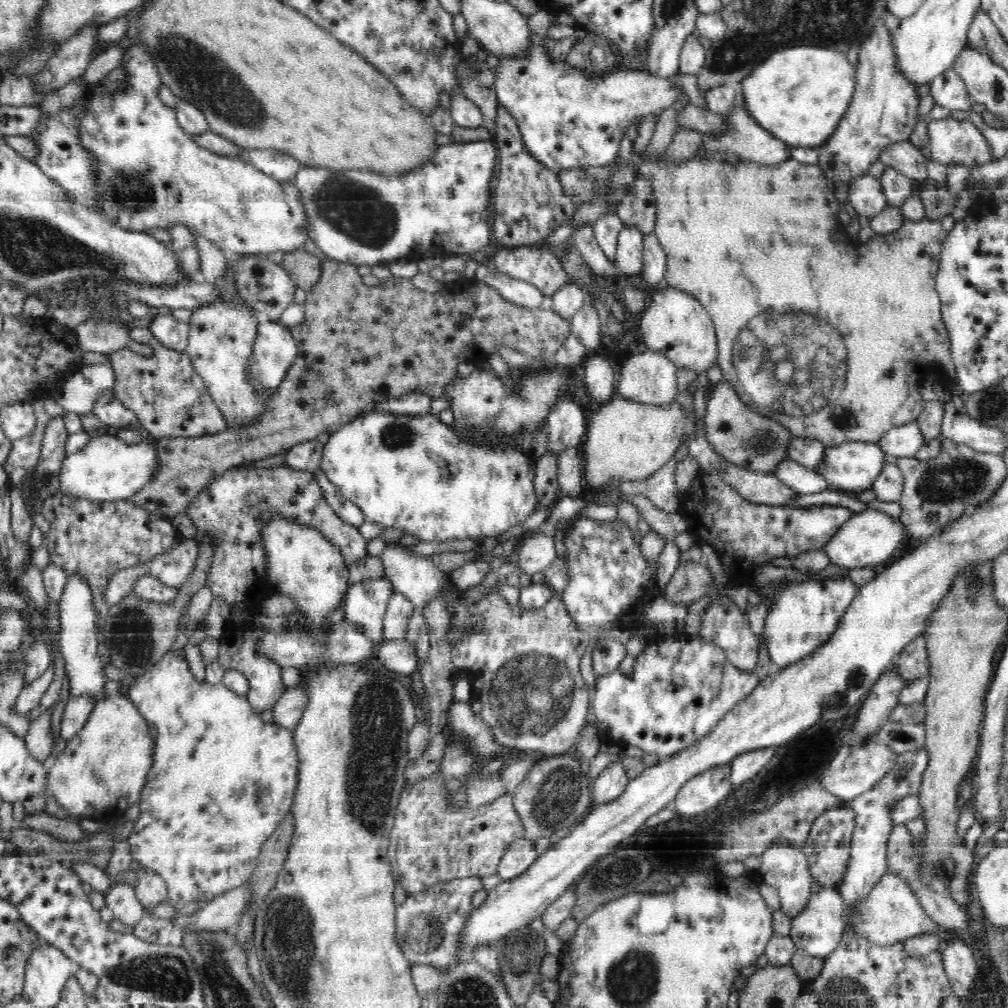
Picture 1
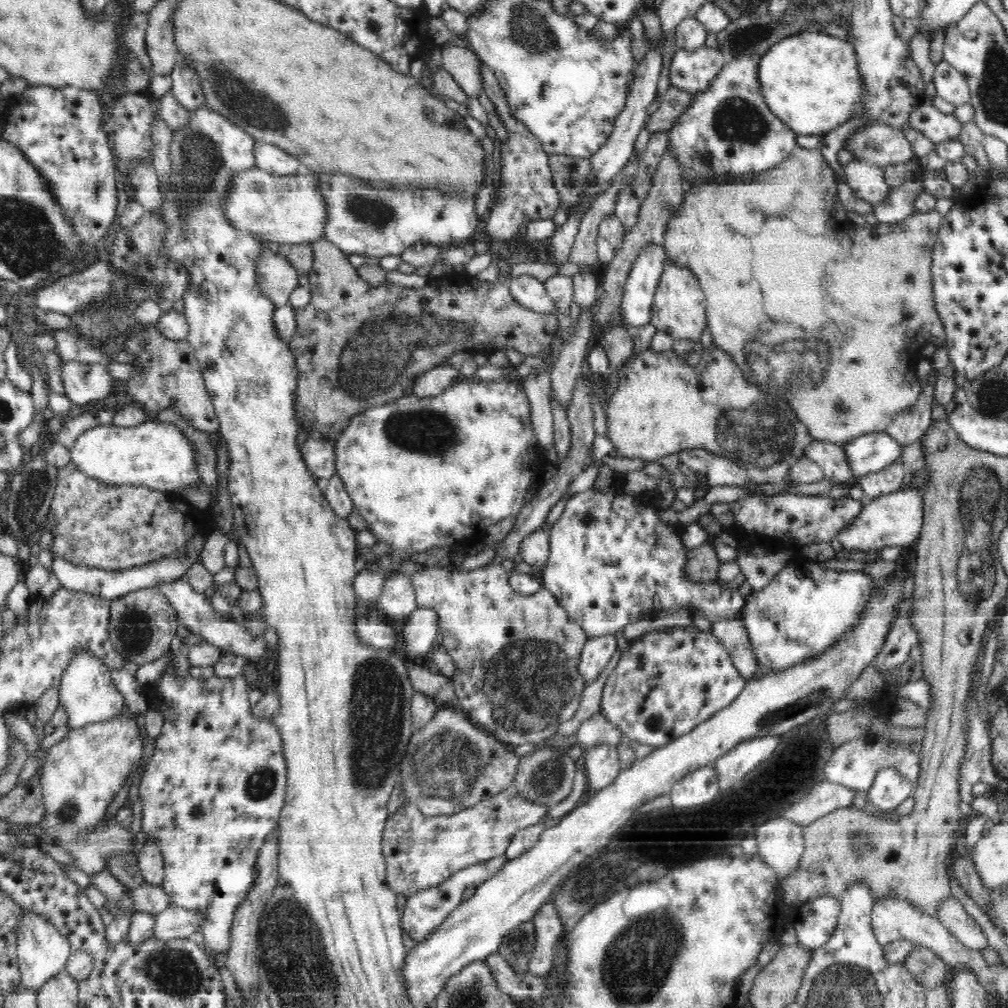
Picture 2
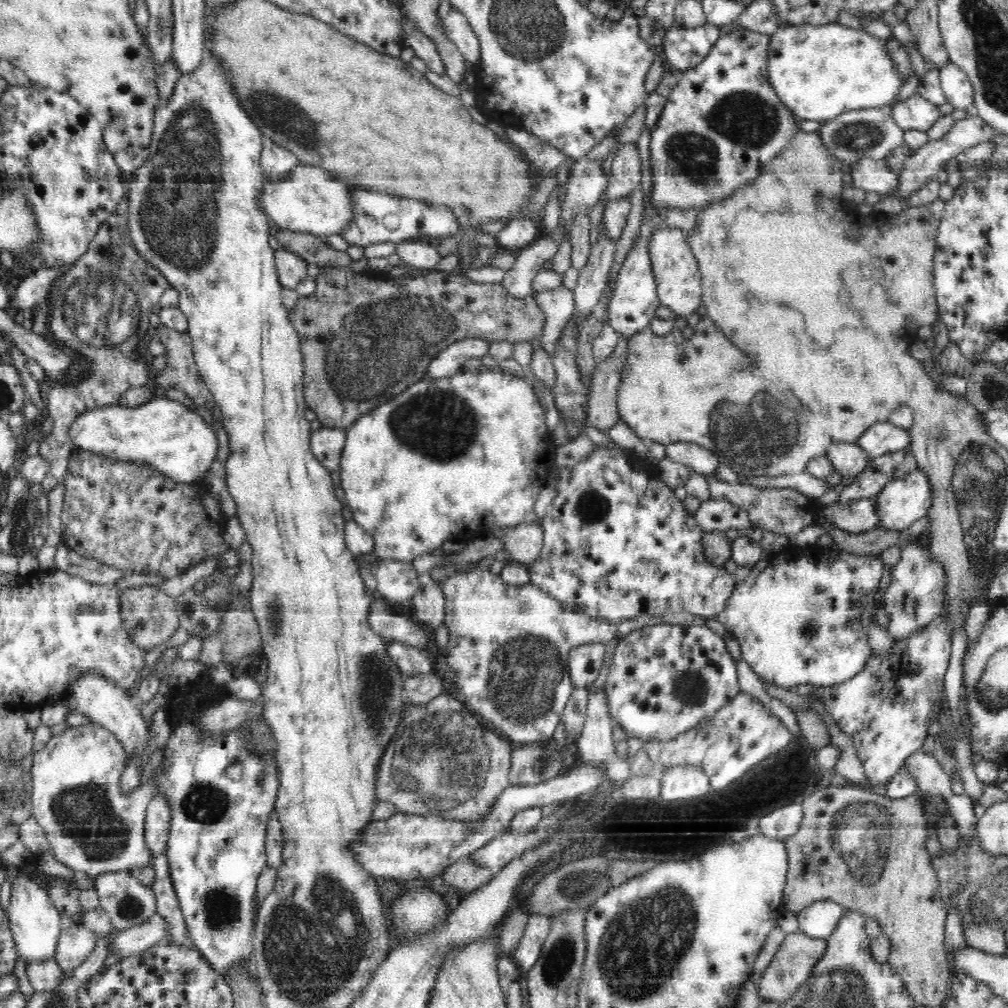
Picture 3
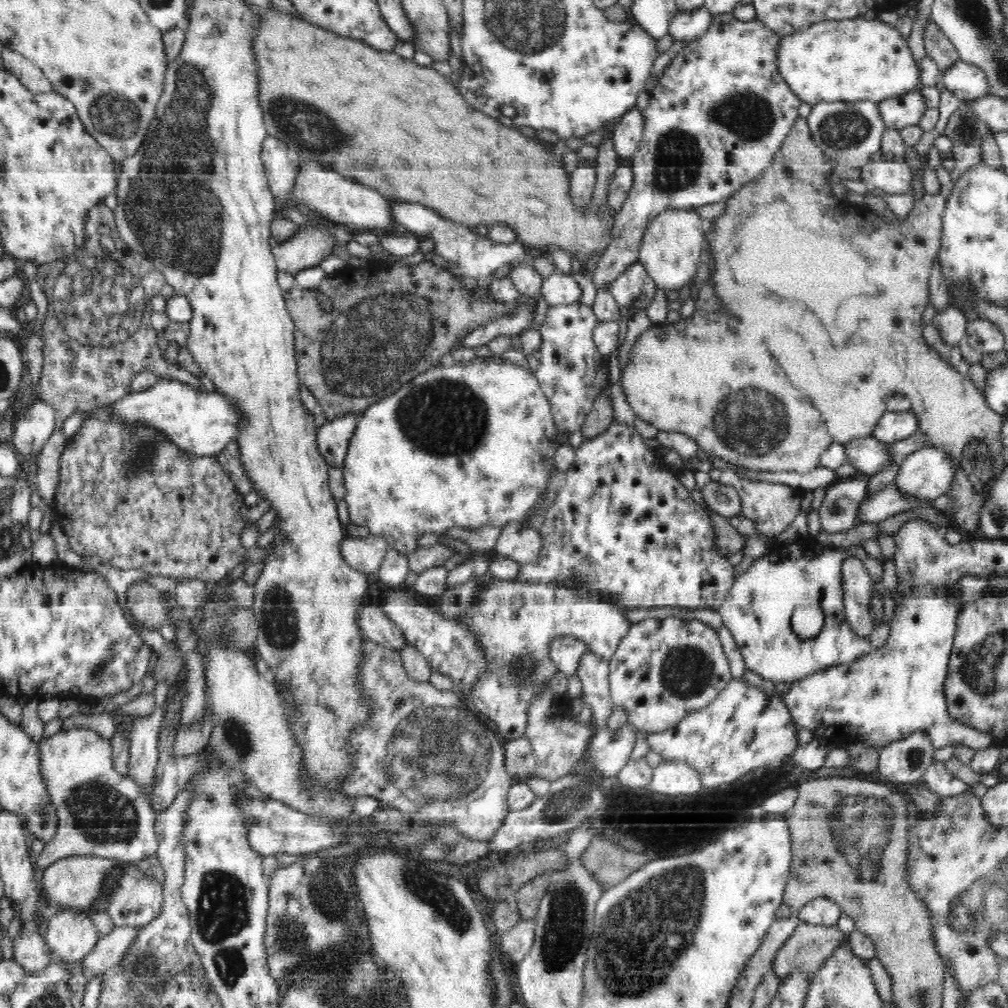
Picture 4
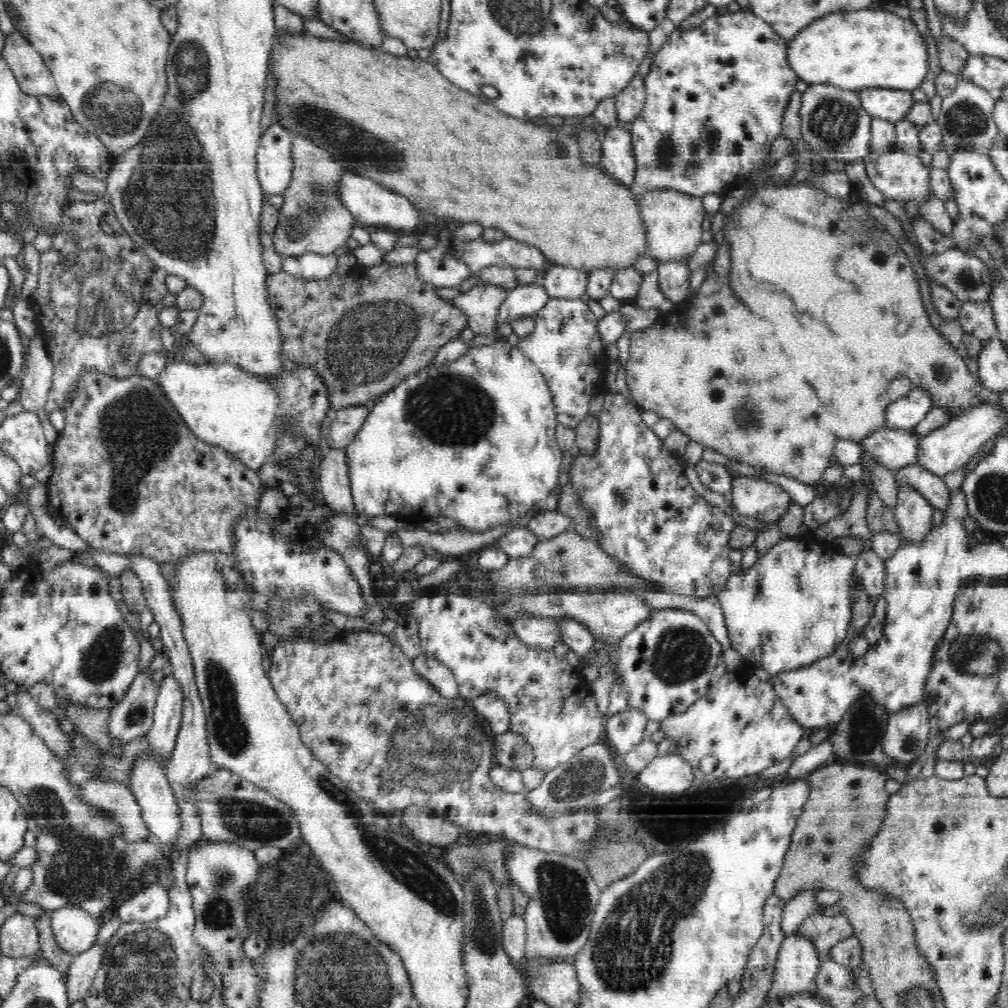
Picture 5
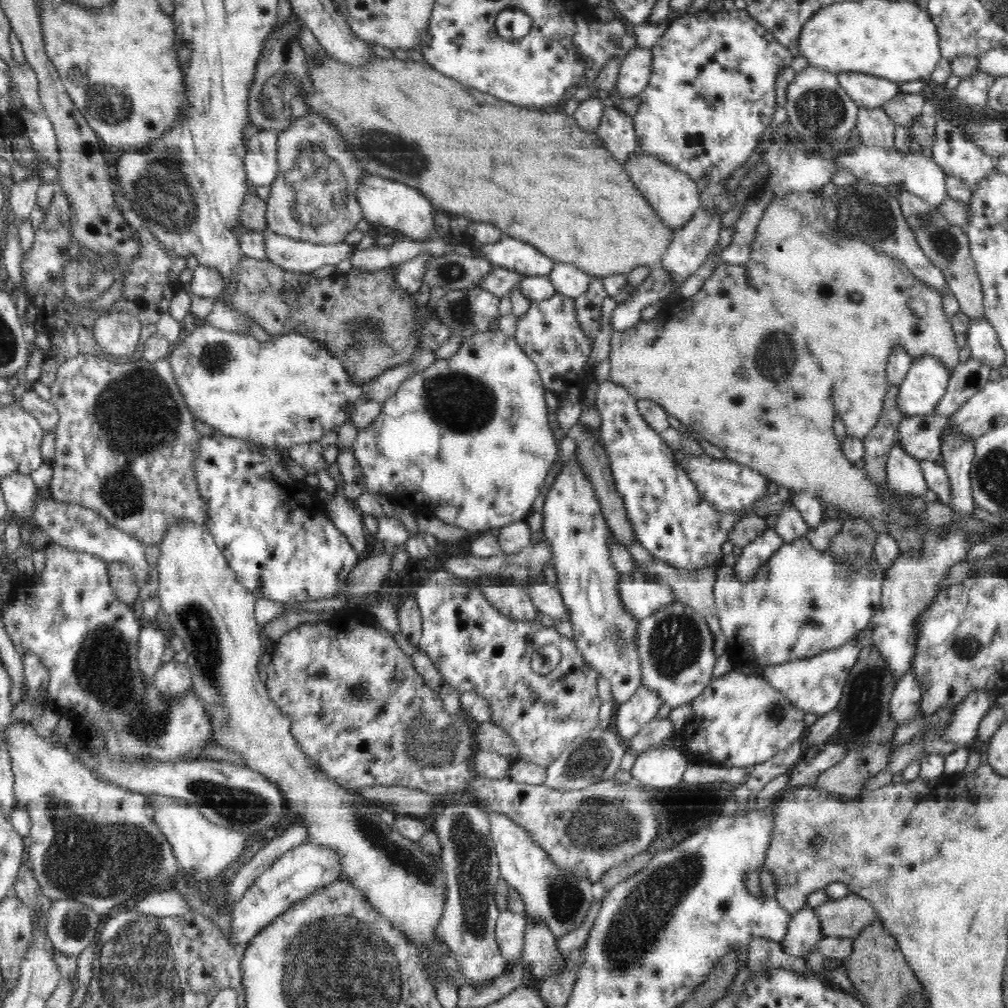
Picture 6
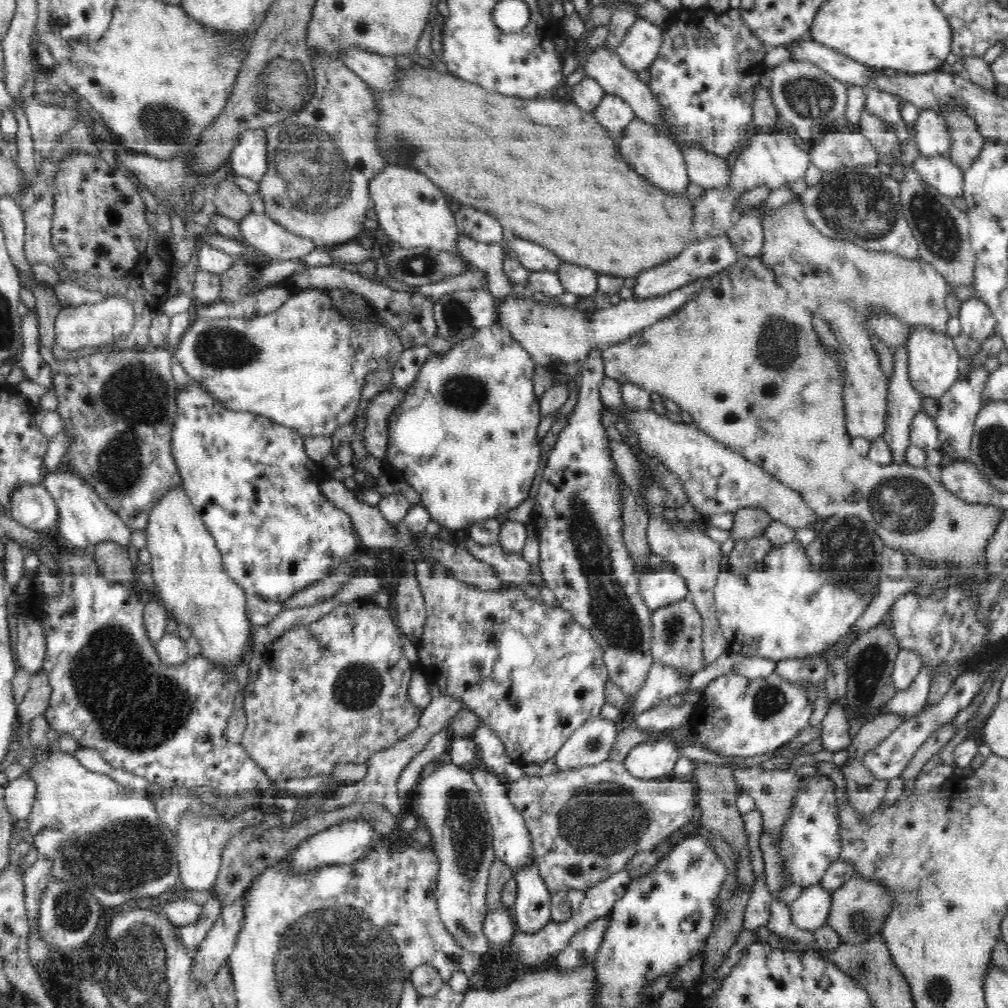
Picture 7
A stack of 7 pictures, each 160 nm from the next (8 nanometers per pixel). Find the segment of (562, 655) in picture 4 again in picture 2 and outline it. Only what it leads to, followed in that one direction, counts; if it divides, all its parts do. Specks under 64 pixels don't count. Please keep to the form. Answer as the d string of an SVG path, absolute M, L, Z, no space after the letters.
M615 634L589 637L577 666L587 684L592 684L602 674L614 652L616 652Z

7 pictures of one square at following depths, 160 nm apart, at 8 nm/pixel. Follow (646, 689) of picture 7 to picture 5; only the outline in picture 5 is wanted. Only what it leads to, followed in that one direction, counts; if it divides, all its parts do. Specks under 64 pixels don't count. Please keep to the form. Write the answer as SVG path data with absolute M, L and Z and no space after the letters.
M628 707L617 715L606 716L604 721L603 740L608 740L608 744L624 758L643 739L648 717L642 709Z

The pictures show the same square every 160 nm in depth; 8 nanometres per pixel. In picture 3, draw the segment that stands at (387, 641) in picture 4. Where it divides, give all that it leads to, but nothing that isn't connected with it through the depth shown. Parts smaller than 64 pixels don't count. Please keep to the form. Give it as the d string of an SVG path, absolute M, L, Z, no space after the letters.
M388 641L385 647L389 657L398 665L404 677L434 674L432 658L426 651L415 646L404 645L400 641Z

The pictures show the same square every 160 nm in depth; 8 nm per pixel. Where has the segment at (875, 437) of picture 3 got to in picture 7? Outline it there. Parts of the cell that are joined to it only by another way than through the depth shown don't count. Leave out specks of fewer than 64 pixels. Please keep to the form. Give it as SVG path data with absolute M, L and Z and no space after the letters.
M916 327L908 329L908 375L910 383L918 391L922 400L938 400L955 383L959 377L958 368L961 366L962 358L956 351L953 338L950 335L936 333L928 327Z

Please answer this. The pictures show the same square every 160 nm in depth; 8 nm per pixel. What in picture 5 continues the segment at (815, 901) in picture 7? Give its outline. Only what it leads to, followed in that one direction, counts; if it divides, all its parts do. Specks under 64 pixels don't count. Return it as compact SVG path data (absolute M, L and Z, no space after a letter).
M798 932L785 936L766 1004L770 1001L780 1004L782 1000L794 998L794 994L812 993L822 960L816 947L806 937L798 936Z

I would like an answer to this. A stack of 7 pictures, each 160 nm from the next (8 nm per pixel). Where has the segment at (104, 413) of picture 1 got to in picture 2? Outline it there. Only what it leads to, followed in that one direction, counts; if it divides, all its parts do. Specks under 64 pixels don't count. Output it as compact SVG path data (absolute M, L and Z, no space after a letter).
M62 361L60 372L62 372L61 375L67 398L73 405L80 408L108 400L114 394L114 390L116 390L116 385L118 384L118 381L108 374L104 363Z

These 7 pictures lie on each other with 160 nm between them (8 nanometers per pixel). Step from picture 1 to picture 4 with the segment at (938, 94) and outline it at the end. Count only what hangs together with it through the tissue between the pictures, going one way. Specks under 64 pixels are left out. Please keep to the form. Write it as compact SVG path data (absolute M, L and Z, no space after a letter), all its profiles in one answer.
M959 61L943 74L943 85L956 99L974 101L987 95L988 81L982 70Z

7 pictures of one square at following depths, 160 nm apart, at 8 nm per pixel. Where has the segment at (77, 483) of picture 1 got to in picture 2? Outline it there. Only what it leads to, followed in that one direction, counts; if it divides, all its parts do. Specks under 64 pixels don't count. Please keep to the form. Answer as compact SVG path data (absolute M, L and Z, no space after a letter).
M159 418L146 419L133 427L114 423L93 426L78 436L69 453L78 470L108 488L146 486L170 492L196 487L202 482L190 439L180 431L180 427L174 423L162 423Z

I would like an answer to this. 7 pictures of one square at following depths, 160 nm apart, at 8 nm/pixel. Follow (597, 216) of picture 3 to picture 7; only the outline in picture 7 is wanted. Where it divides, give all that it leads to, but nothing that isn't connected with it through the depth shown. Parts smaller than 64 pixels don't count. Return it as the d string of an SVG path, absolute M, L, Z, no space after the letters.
M637 18L627 36L617 48L623 64L636 73L648 70L657 60L663 38L663 30L655 22Z

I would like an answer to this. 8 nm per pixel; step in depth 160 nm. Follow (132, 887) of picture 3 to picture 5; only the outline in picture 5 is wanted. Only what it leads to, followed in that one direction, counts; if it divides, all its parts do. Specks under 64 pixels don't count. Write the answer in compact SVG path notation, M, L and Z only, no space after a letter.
M150 883L139 893L132 895L117 909L121 923L150 922L162 918L169 909L168 890L160 883Z

